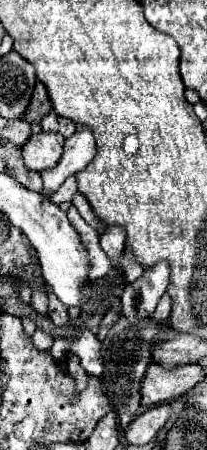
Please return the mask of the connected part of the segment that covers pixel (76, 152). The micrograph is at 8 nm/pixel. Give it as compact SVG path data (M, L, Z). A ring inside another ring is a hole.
M78 126L76 132L64 140L64 150L58 164L42 172L42 182L44 182L42 196L50 198L64 184L68 176L86 168L88 162L94 158L94 152L96 144L92 132L86 126Z

